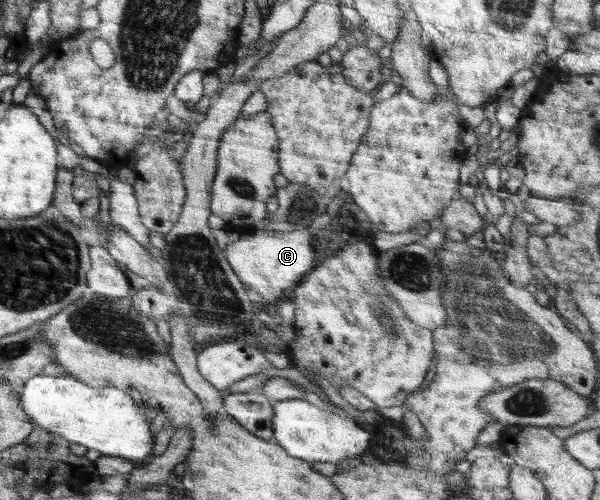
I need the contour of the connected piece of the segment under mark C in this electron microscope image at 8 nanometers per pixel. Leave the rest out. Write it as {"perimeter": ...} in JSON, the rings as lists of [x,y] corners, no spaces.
{"perimeter":[[[253,228],[239,235],[238,241],[230,241],[223,253],[244,286],[253,288],[263,301],[274,306],[284,299],[283,291],[286,288],[295,287],[314,268],[311,244],[316,237],[307,228],[297,232],[269,232]]]}

